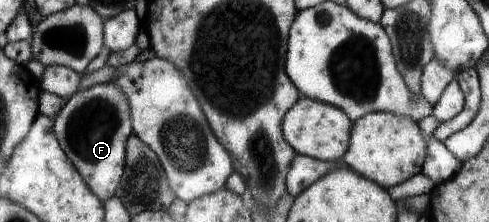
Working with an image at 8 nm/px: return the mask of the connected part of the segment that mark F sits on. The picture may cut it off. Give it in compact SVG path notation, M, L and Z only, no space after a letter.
M112 82L96 84L68 97L53 121L54 132L64 154L82 175L90 190L103 203L114 197L124 172L126 142L134 132L126 96Z

